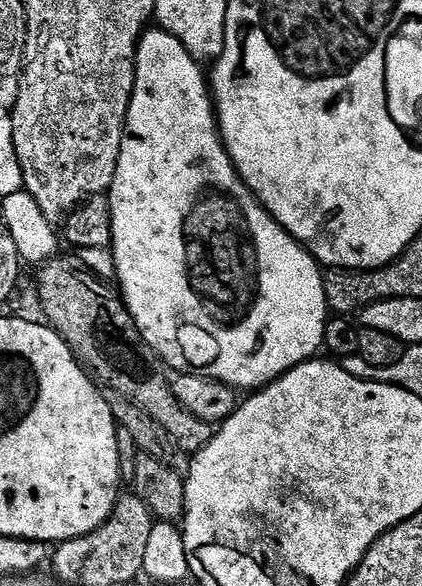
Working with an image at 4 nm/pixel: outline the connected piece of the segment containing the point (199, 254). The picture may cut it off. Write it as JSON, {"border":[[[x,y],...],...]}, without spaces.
{"border":[[[161,27],[147,28],[138,40],[136,51],[136,83],[126,116],[126,130],[120,147],[120,159],[116,163],[116,175],[108,190],[112,211],[112,252],[116,263],[117,288],[125,301],[142,339],[158,353],[158,358],[171,370],[178,373],[198,373],[201,377],[211,377],[229,385],[235,391],[257,391],[283,377],[289,369],[303,365],[315,356],[317,349],[323,348],[324,327],[328,320],[328,306],[324,295],[323,266],[304,246],[254,197],[253,191],[244,183],[234,166],[234,160],[222,142],[222,130],[218,128],[218,118],[214,107],[208,77],[202,74],[203,66],[168,31]]]}

